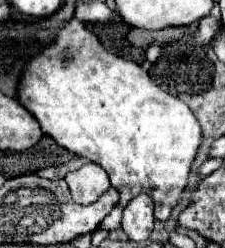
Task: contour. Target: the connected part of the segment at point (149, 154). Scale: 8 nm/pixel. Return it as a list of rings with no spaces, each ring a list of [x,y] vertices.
[[[75,17],[65,23],[53,43],[49,43],[27,61],[17,87],[23,107],[27,107],[37,117],[45,135],[53,137],[65,149],[87,157],[93,163],[99,163],[111,177],[111,185],[121,195],[121,205],[115,207],[101,221],[99,229],[115,231],[121,225],[123,207],[139,193],[147,193],[153,197],[155,219],[169,219],[173,207],[181,197],[181,191],[185,189],[195,151],[201,143],[199,121],[179,97],[173,97],[157,87],[137,63],[109,53],[99,43],[99,39],[91,31],[87,31],[85,25]]]

